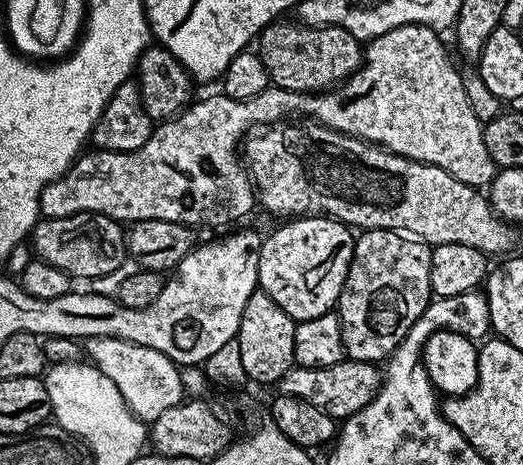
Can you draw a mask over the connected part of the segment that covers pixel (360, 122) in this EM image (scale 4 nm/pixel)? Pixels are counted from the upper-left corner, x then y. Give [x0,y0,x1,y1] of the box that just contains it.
[38,24,496,228]

